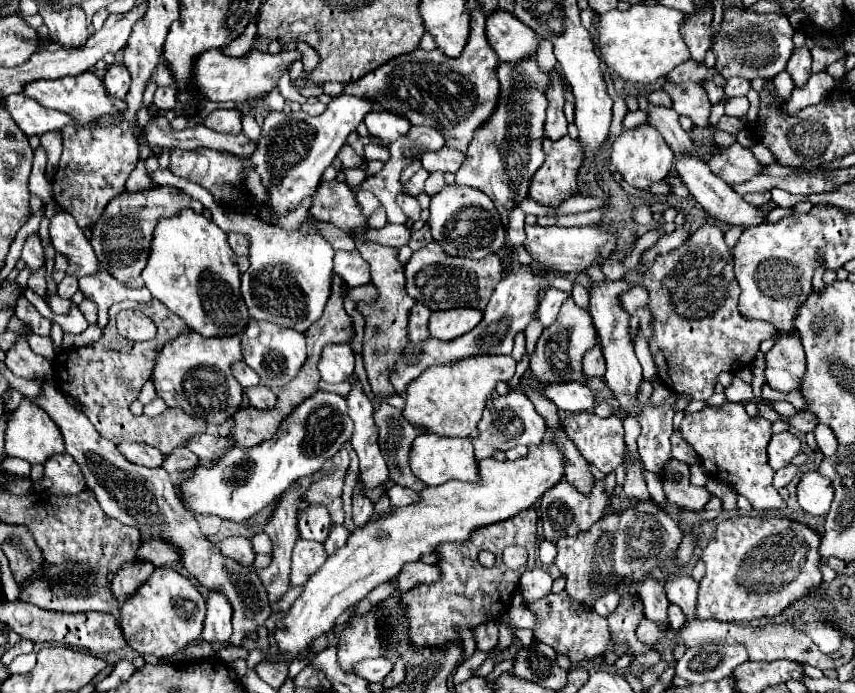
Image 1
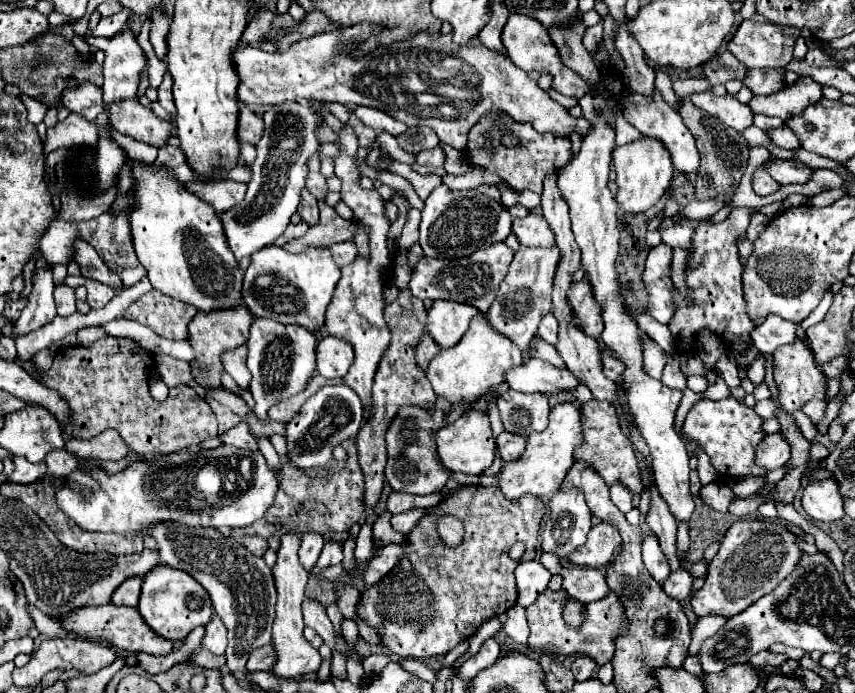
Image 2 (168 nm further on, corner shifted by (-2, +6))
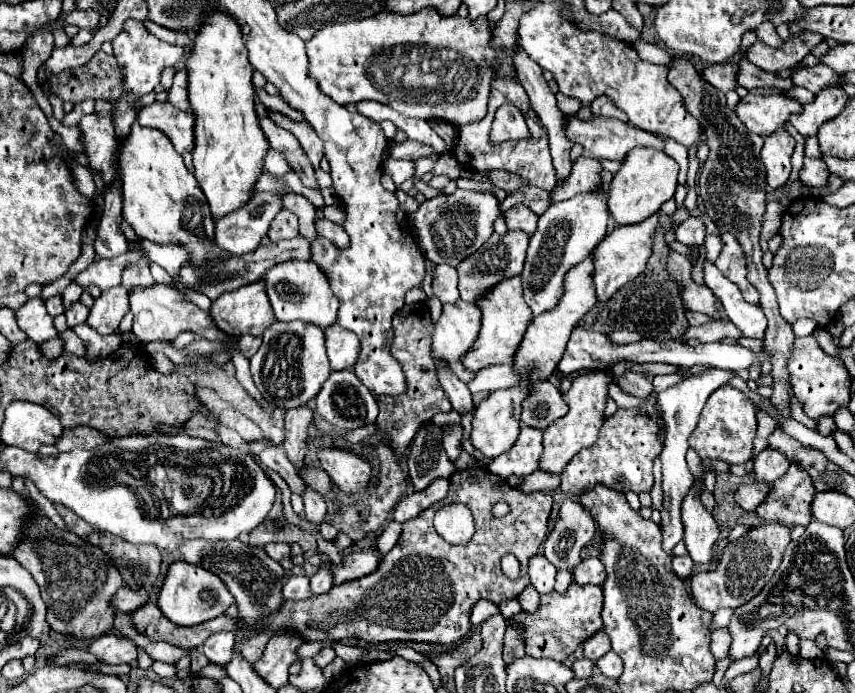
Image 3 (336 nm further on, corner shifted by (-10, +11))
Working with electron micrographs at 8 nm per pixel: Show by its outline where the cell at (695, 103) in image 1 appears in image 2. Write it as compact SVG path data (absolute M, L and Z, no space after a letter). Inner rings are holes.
M711 90L705 94L693 94L693 104L699 108L705 108L705 112L719 118L723 124L735 128L737 132L743 132L745 128L753 126L753 110L747 104L741 104L733 96L715 96Z

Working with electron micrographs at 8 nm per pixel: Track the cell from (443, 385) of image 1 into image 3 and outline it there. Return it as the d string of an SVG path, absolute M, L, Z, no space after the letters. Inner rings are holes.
M517 275L517 277L497 283L497 287L493 287L481 301L477 301L477 307L483 313L481 331L479 331L479 337L473 343L473 347L461 359L463 367L477 373L477 371L481 371L481 367L489 367L489 365L499 365L499 363L513 365L513 355L517 353L517 347L527 331L529 319L533 319L529 307L523 301L521 277Z

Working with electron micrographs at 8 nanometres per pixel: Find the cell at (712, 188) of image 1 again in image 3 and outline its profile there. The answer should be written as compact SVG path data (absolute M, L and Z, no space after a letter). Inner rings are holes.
M537 3L521 17L519 43L541 69L553 73L563 95L575 97L583 105L591 103L599 95L607 95L627 113L629 123L639 129L667 135L687 149L701 141L703 131L699 121L687 113L681 95L667 81L669 69L641 61L631 45L603 33L579 31L573 23L563 21L557 7L549 3Z

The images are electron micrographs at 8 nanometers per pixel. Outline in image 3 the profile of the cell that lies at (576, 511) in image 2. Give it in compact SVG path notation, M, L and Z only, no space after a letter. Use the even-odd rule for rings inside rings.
M565 499L559 515L555 519L555 527L545 541L543 555L557 569L571 569L581 561L581 549L593 539L595 521L581 507L581 503L573 499Z

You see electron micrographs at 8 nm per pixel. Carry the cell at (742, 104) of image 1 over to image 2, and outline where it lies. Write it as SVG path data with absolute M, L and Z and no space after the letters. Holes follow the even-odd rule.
M809 76L799 78L795 86L787 86L781 92L775 92L771 96L755 96L749 104L757 104L755 114L765 116L779 116L783 122L791 116L803 114L803 110L811 104L817 104L823 98L821 84L815 82Z

